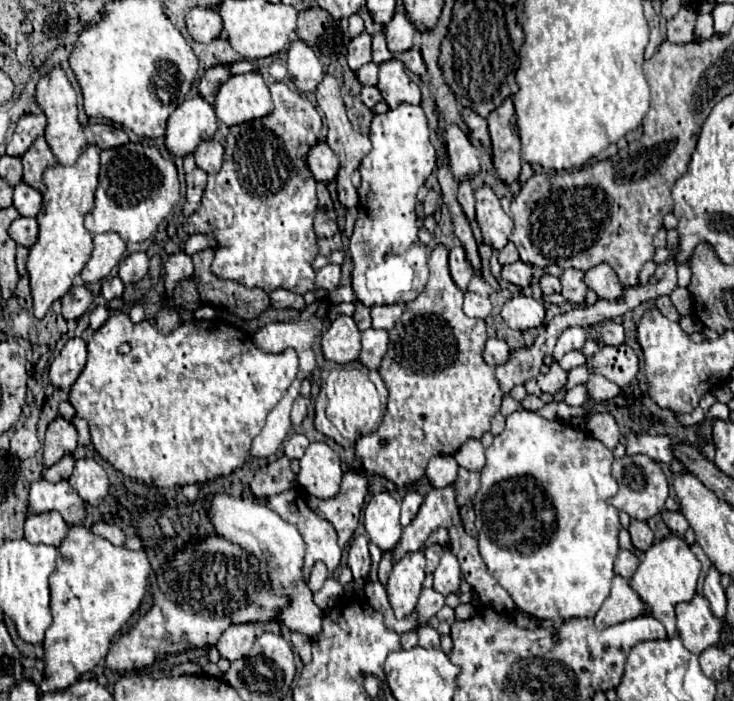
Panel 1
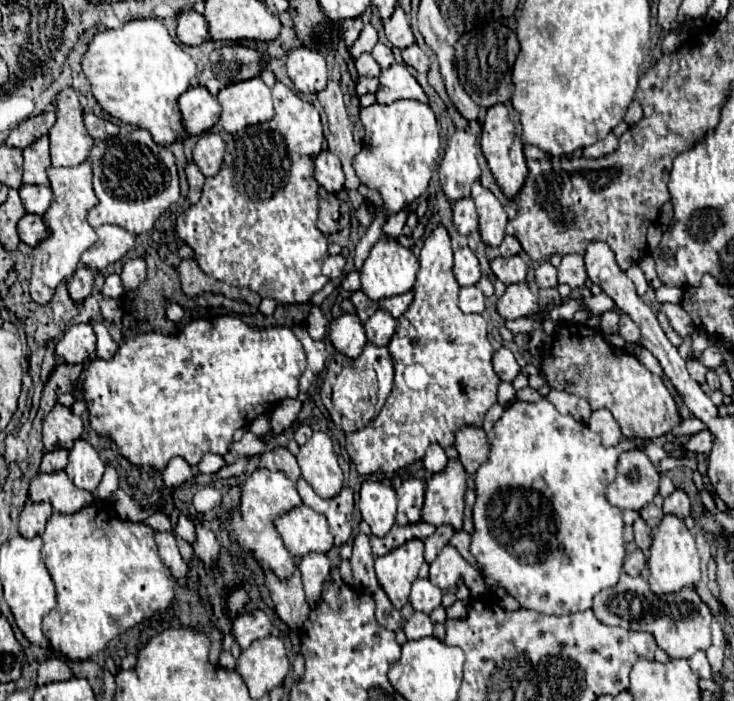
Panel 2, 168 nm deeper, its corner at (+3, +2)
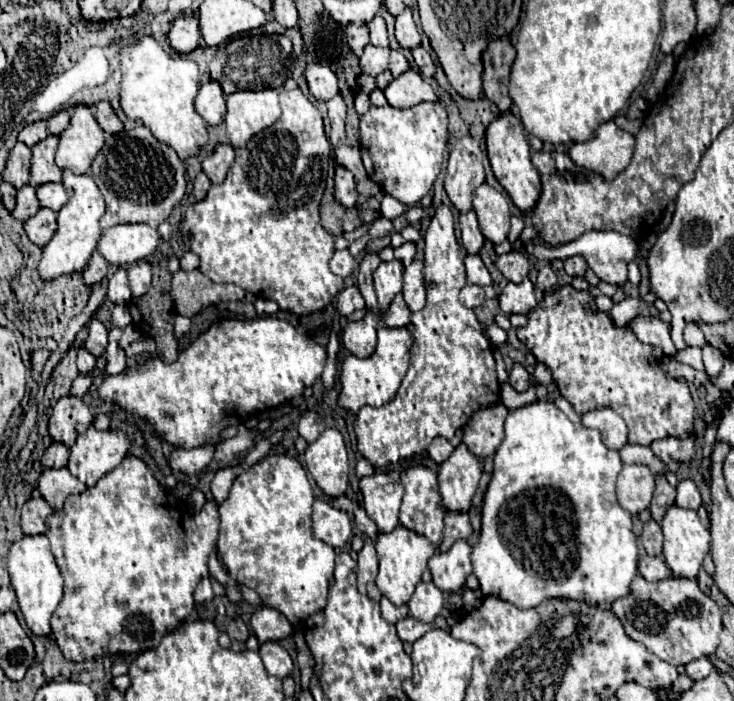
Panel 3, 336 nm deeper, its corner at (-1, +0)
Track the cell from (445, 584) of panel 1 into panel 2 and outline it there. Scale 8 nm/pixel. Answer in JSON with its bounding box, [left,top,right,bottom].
[430,544,474,590]

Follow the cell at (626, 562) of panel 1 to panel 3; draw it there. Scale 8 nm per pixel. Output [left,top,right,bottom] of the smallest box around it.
[638,556,672,580]

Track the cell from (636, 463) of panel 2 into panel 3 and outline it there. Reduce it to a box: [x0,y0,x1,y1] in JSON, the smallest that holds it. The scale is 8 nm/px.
[616,464,654,514]

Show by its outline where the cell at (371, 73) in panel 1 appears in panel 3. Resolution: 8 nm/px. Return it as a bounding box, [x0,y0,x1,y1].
[360,44,390,76]

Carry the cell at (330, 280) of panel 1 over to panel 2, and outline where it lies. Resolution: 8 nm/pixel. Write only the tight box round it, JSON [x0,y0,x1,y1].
[322,254,346,280]

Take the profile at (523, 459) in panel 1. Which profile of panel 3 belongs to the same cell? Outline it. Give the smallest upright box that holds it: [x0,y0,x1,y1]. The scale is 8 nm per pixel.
[472,402,638,610]

